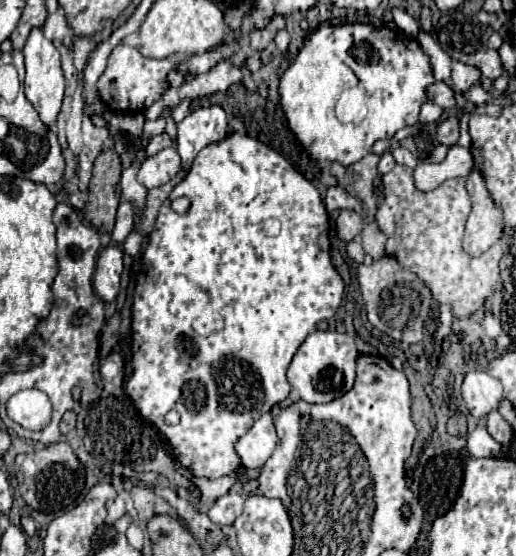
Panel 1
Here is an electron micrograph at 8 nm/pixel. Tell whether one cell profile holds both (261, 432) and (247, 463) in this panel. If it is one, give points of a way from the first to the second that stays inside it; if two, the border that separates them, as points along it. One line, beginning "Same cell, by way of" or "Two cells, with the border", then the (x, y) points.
Same cell, by way of (256, 448)

